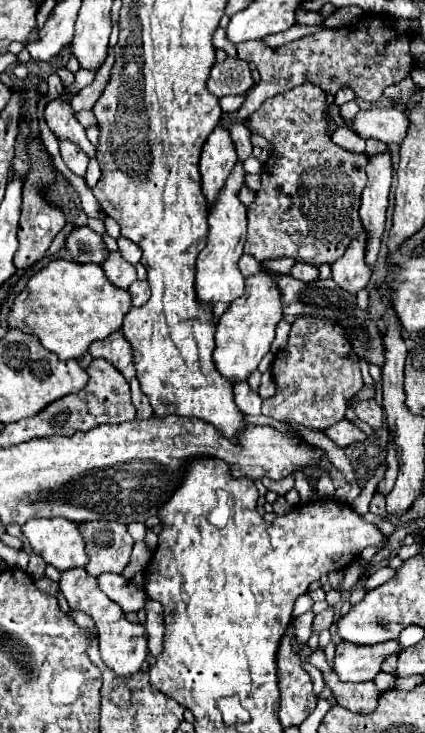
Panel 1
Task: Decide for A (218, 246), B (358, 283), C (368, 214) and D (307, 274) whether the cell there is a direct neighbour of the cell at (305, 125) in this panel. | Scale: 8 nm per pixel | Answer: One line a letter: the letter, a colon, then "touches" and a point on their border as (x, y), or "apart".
A: touches (246, 230)
B: touches (347, 246)
C: touches (361, 194)
D: touches (307, 263)

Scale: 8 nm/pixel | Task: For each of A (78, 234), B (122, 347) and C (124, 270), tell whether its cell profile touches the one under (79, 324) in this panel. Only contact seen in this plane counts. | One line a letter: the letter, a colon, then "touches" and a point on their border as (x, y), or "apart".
A: touches (87, 263)
B: touches (103, 338)
C: touches (110, 281)

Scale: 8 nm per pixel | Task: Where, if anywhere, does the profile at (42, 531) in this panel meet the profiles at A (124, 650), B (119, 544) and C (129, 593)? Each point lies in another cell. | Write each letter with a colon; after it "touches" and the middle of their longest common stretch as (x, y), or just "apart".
A: touches (72, 567)
B: touches (84, 545)
C: apart

